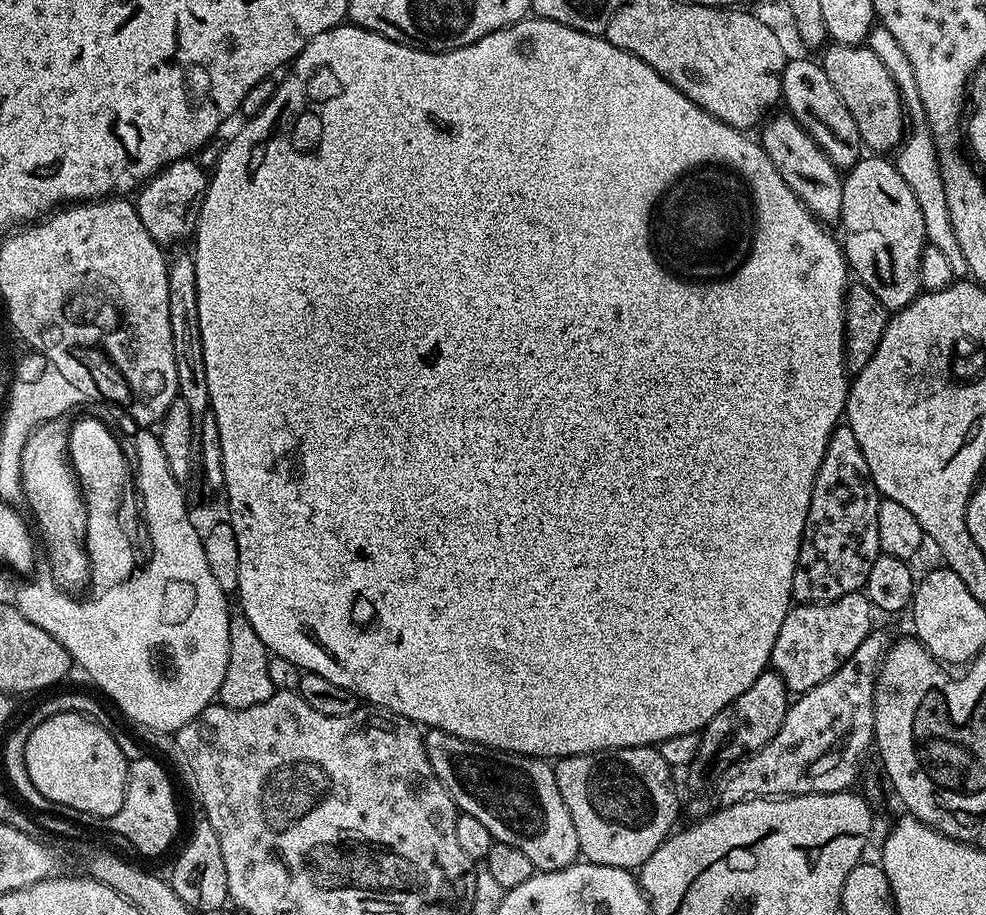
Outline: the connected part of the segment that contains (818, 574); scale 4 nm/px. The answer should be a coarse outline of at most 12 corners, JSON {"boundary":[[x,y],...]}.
{"boundary":[[837,426],[810,494],[796,604],[863,589],[881,499]]}

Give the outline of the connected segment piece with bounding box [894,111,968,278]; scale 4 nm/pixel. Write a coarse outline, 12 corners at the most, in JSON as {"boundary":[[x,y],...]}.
{"boundary":[[925,112],[894,156],[921,207],[927,243],[968,276],[950,224]]}

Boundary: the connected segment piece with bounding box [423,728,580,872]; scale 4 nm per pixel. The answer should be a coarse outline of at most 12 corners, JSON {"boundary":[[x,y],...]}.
{"boundary":[[437,728],[426,758],[460,812],[536,872],[580,856],[555,767]]}

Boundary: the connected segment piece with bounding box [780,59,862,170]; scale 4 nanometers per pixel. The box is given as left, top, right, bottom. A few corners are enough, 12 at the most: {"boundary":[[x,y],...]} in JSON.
{"boundary":[[789,59],[787,115],[841,170],[862,156],[858,126],[823,63]]}

